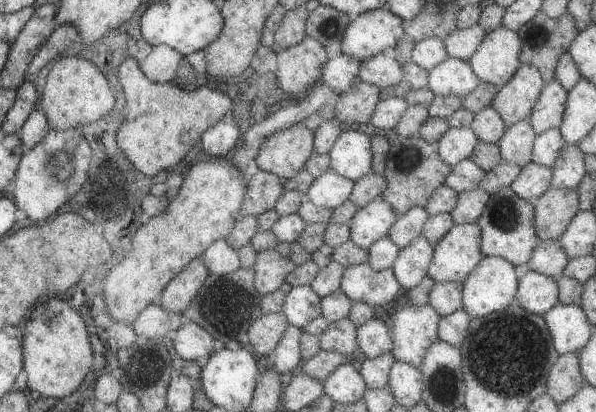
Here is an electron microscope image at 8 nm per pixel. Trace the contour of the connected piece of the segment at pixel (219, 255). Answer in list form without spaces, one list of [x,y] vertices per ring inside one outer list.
[[[224,239],[213,241],[200,256],[208,275],[223,277],[239,268],[236,250],[231,249]]]

